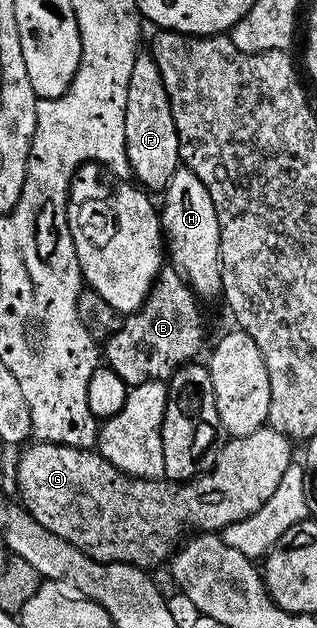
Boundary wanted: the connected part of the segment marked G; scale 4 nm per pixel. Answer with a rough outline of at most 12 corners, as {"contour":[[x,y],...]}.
{"contour":[[265,427],[191,481],[36,441],[18,501],[95,561],[152,571],[254,515],[294,463]]}

